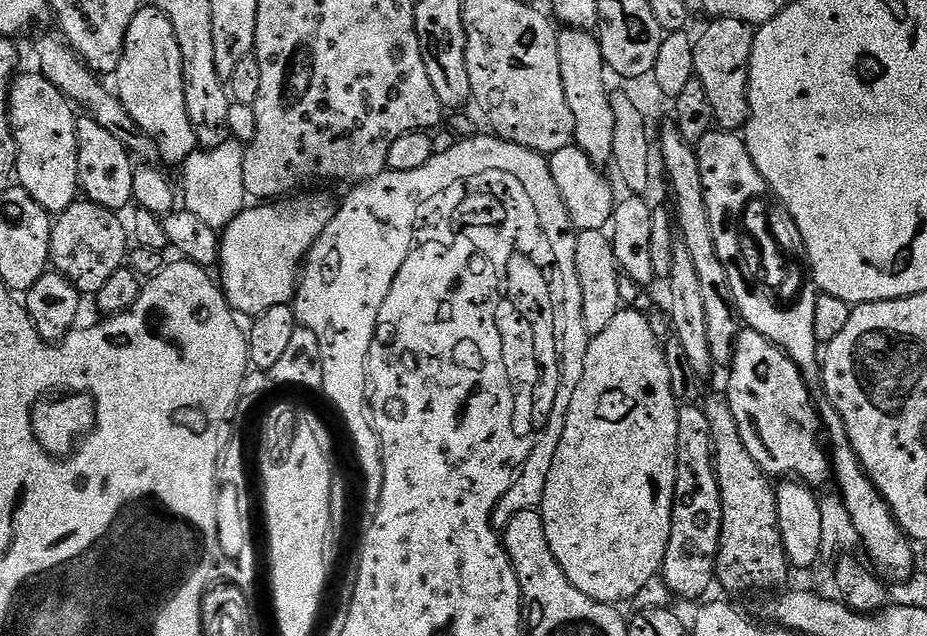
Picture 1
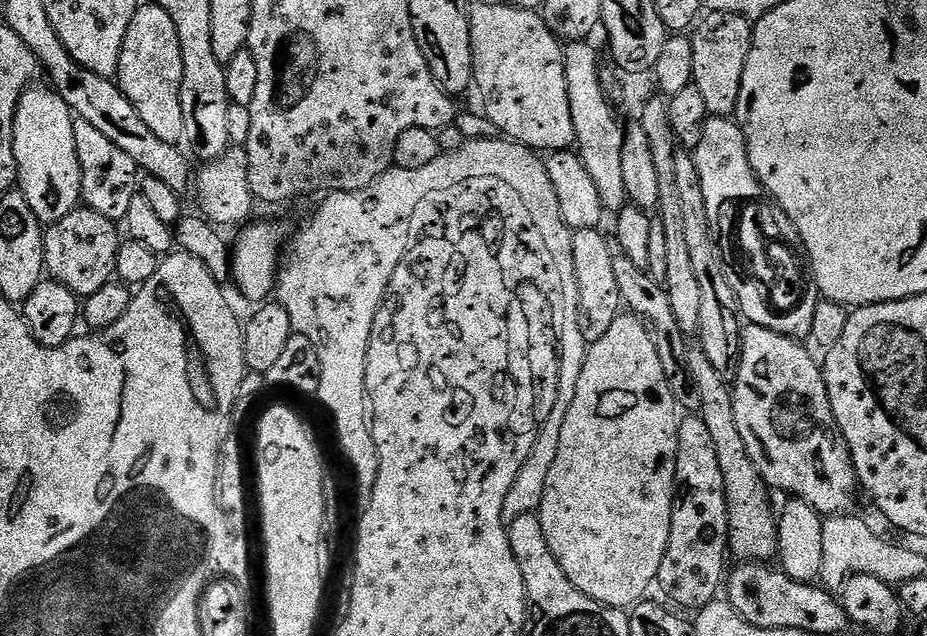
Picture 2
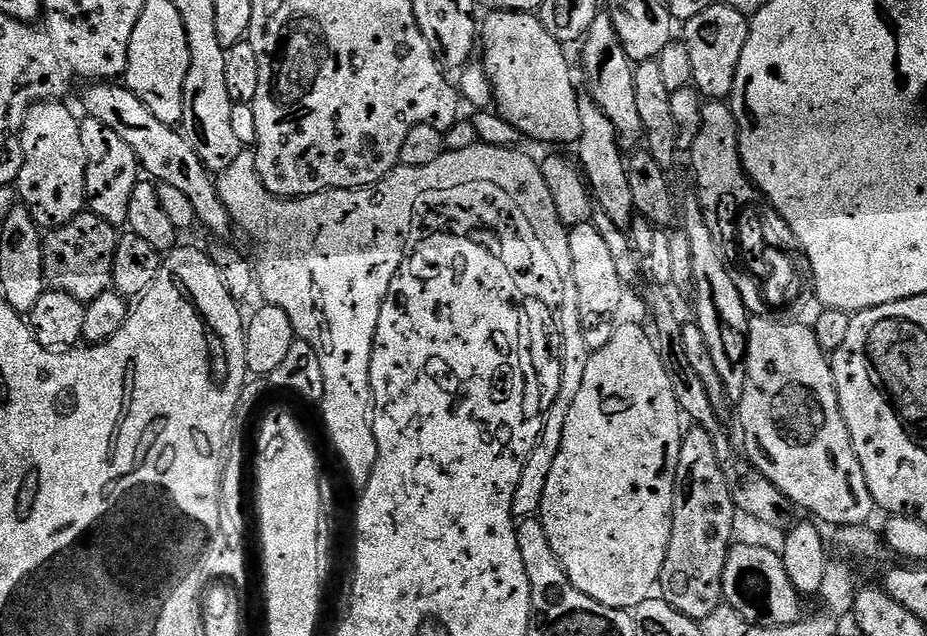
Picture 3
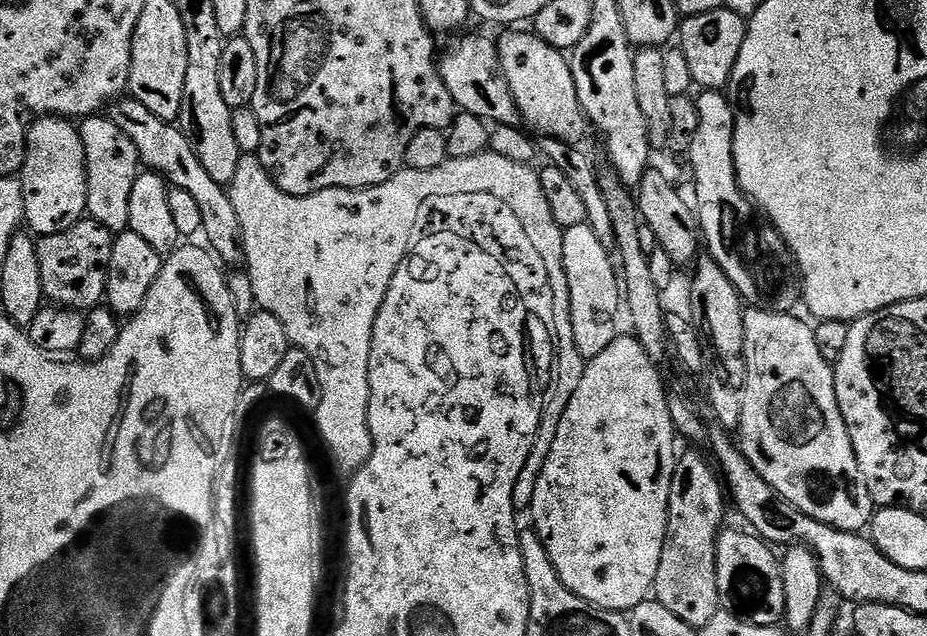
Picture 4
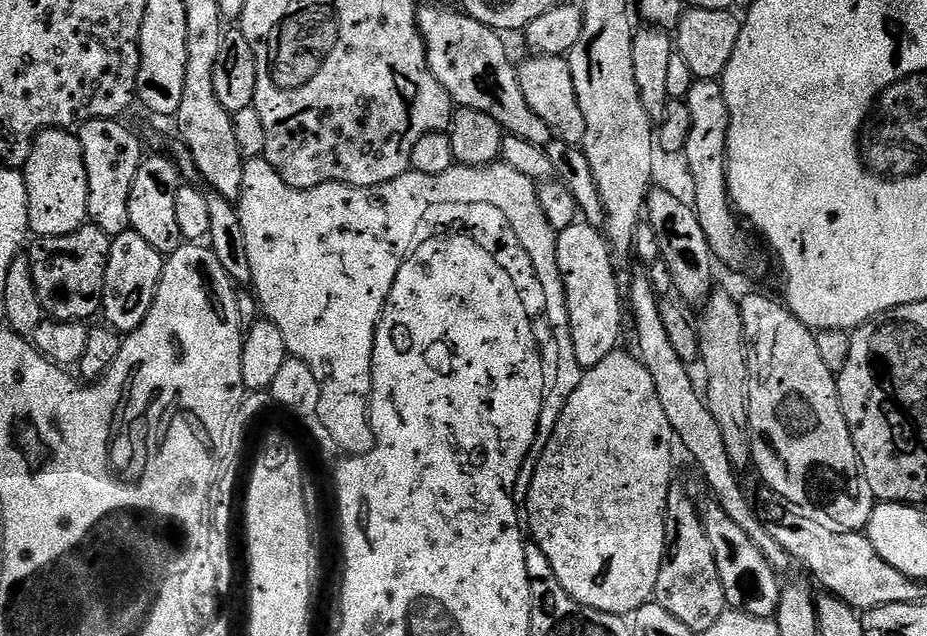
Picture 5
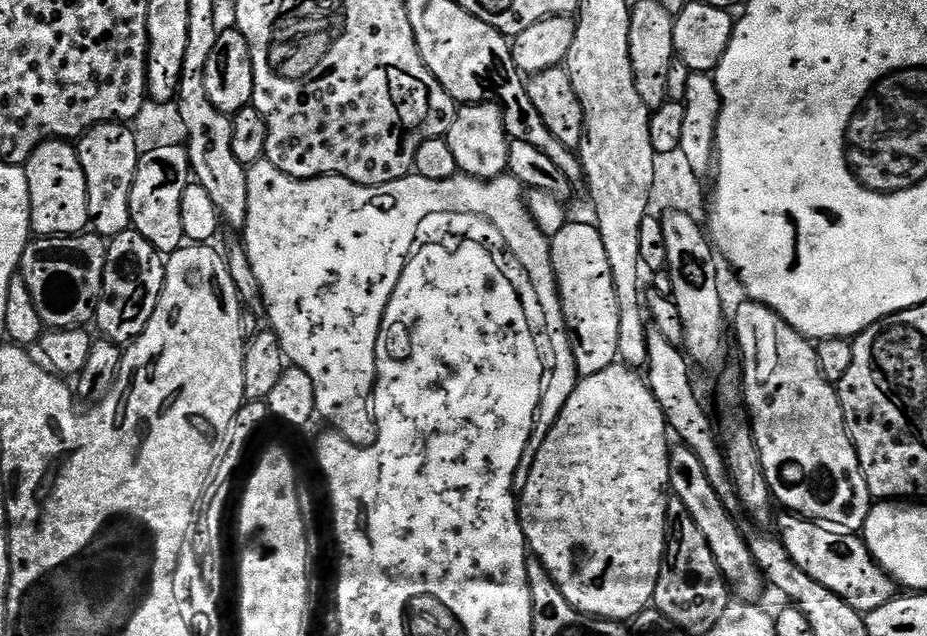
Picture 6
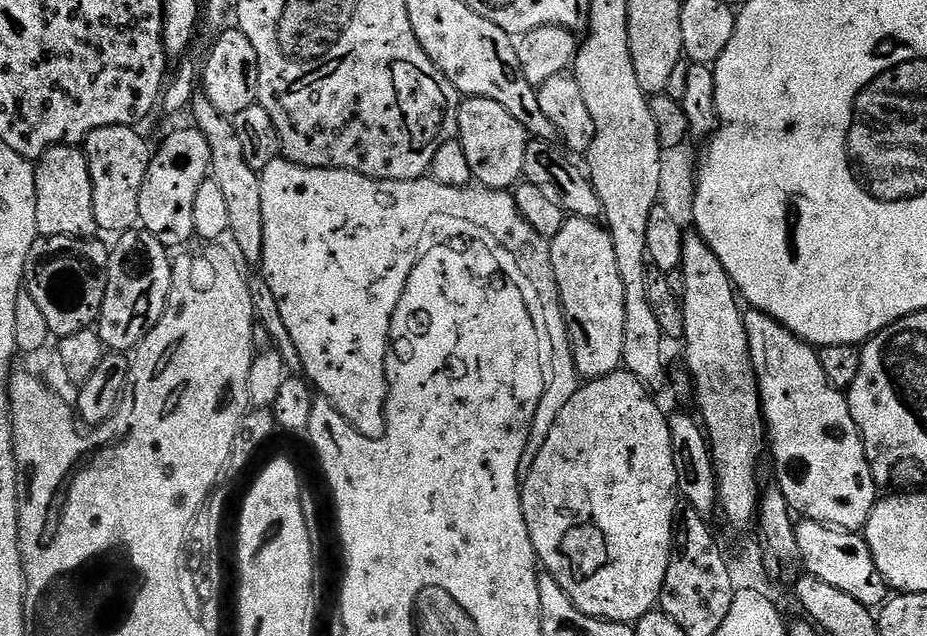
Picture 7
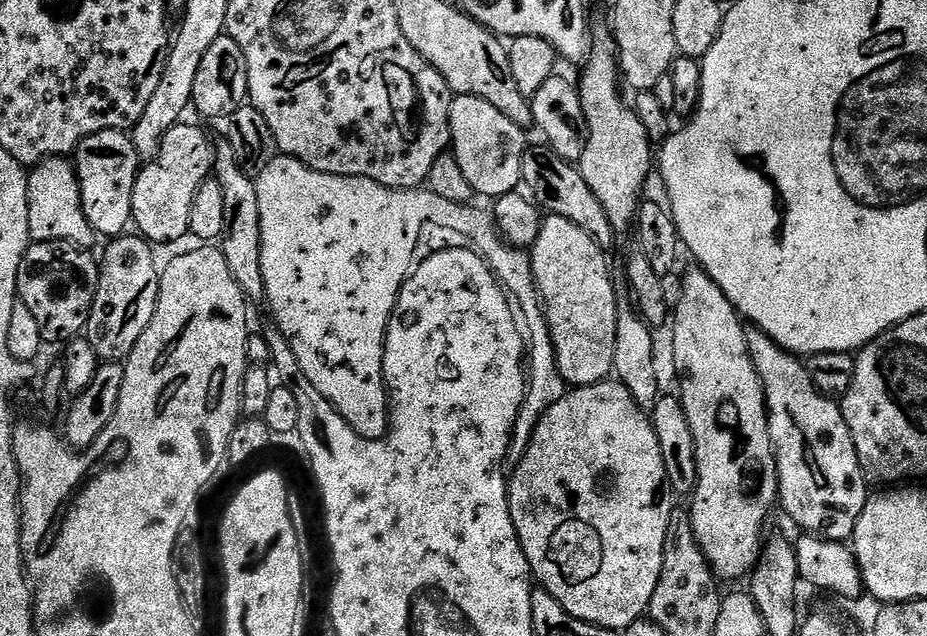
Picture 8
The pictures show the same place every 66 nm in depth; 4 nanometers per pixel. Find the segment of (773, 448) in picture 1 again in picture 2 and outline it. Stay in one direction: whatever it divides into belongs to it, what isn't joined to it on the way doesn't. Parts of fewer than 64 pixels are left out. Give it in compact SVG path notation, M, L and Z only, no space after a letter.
M743 325L740 358L734 372L736 384L731 385L735 421L746 450L769 489L781 488L789 492L789 497L804 500L825 518L842 516L855 509L852 507L858 493L856 471L846 445L838 435L821 365L800 344L803 343L799 339L783 336L766 326Z

